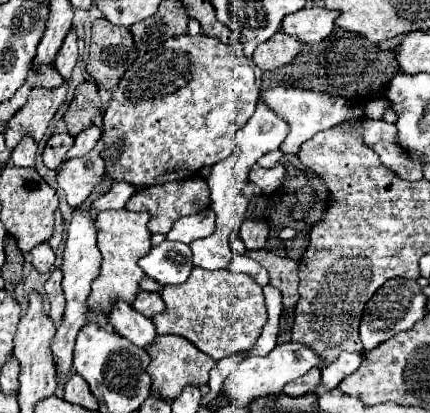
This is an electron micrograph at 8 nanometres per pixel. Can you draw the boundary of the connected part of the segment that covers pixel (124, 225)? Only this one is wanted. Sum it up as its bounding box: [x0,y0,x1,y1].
[87,210,151,316]

